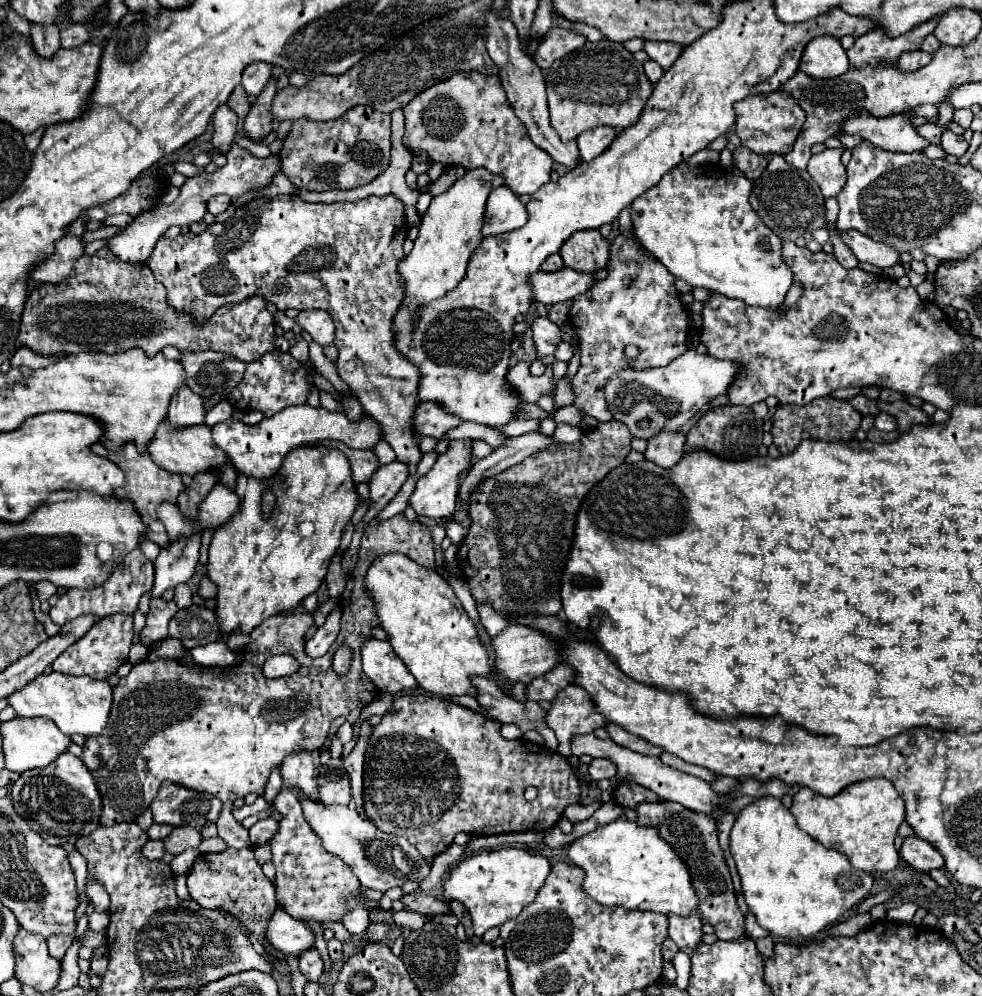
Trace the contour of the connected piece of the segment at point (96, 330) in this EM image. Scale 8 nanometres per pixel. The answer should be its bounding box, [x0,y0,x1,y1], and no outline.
[18,248,276,362]

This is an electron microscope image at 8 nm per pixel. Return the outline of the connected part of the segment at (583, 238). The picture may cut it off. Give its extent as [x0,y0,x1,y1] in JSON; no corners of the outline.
[560,230,610,274]

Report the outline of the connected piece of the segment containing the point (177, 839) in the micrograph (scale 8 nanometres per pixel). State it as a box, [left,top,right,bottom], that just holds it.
[164,826,202,854]

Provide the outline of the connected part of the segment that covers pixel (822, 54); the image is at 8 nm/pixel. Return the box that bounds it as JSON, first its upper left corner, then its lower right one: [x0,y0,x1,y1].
[800,36,850,78]

